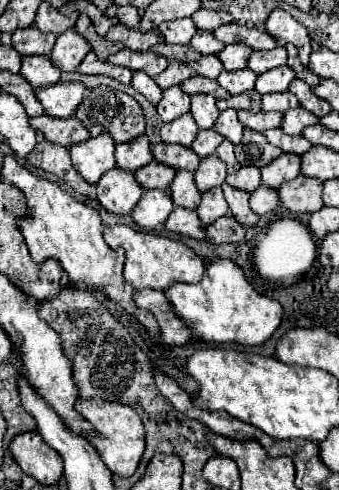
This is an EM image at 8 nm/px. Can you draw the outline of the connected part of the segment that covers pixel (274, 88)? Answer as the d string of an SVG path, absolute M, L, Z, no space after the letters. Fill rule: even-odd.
M287 65L283 67L275 67L275 69L269 69L267 73L261 73L257 77L257 83L255 83L255 89L265 95L265 93L281 93L281 91L287 91L289 83L295 79L295 71Z

